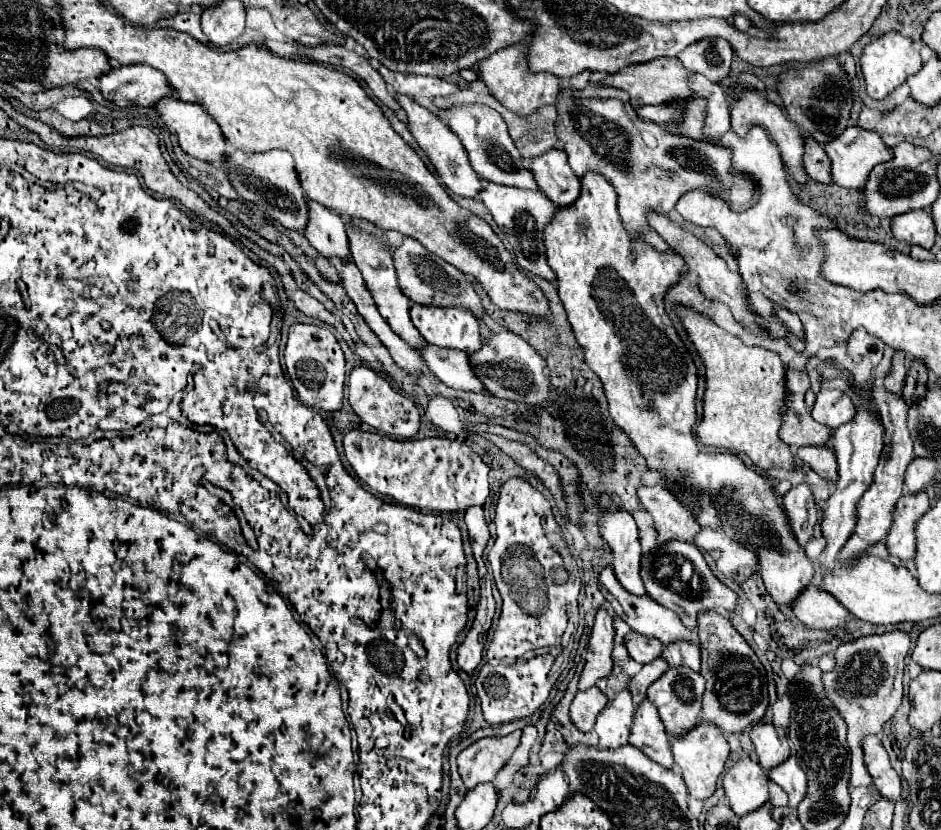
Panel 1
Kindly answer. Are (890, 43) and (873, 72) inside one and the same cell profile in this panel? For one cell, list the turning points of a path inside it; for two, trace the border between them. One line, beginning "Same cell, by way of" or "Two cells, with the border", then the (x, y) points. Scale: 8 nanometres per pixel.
Same cell, by way of (885, 58)

